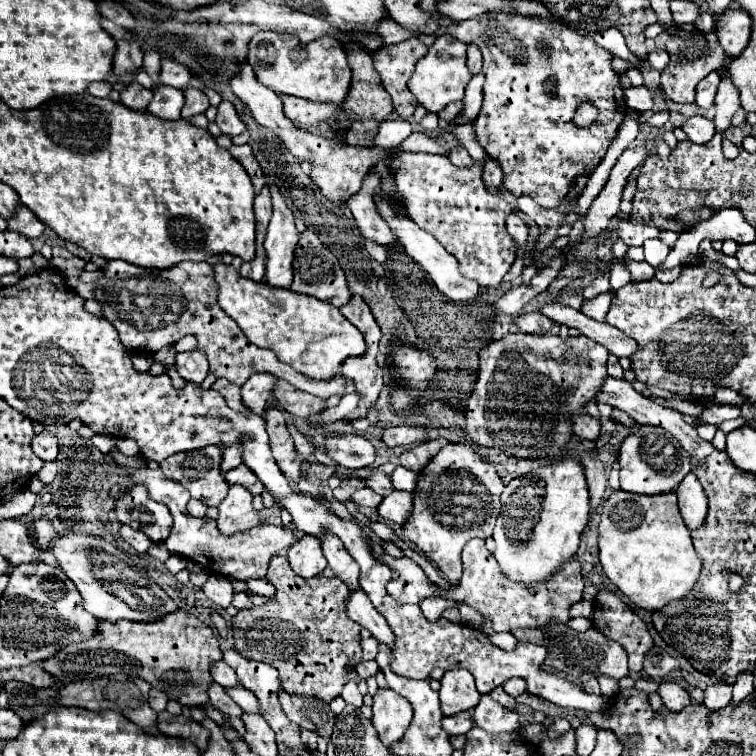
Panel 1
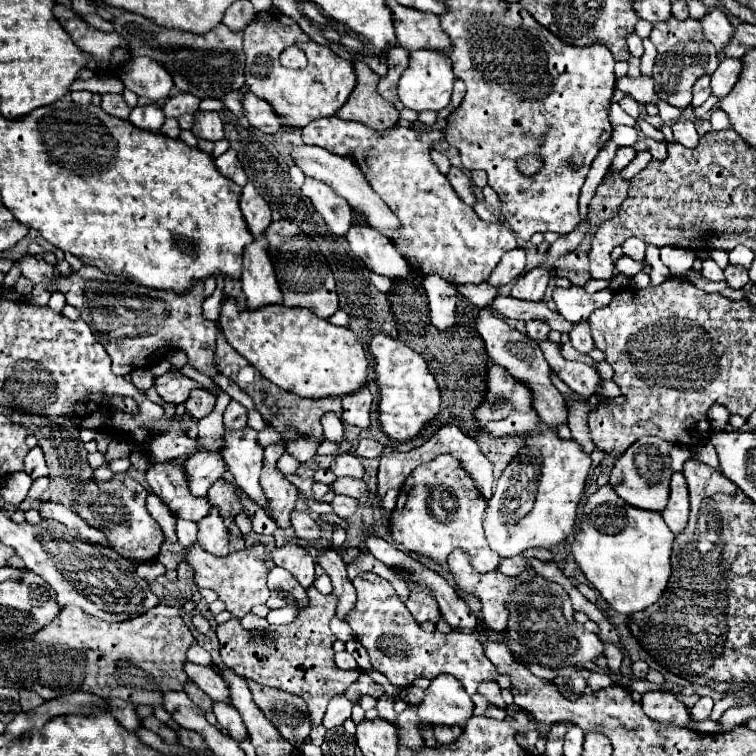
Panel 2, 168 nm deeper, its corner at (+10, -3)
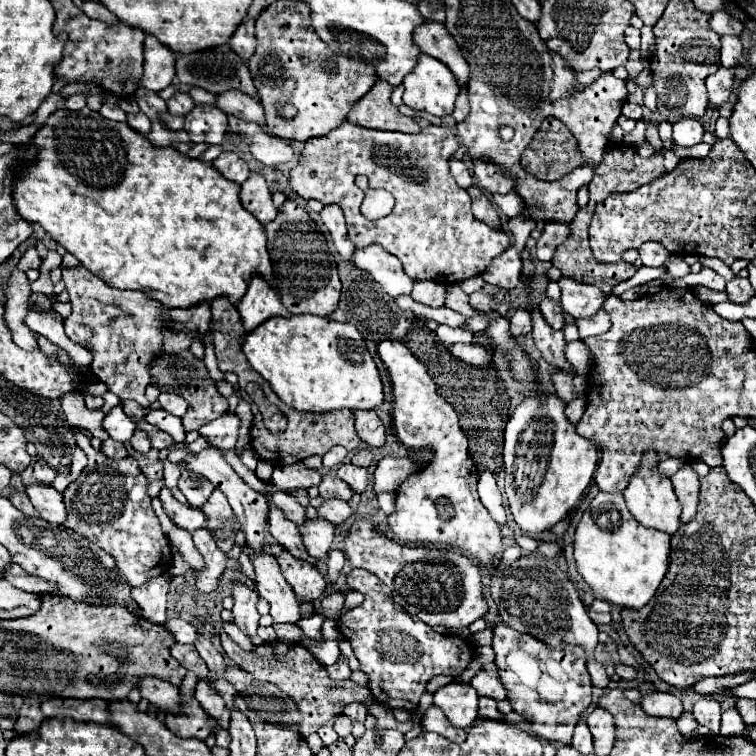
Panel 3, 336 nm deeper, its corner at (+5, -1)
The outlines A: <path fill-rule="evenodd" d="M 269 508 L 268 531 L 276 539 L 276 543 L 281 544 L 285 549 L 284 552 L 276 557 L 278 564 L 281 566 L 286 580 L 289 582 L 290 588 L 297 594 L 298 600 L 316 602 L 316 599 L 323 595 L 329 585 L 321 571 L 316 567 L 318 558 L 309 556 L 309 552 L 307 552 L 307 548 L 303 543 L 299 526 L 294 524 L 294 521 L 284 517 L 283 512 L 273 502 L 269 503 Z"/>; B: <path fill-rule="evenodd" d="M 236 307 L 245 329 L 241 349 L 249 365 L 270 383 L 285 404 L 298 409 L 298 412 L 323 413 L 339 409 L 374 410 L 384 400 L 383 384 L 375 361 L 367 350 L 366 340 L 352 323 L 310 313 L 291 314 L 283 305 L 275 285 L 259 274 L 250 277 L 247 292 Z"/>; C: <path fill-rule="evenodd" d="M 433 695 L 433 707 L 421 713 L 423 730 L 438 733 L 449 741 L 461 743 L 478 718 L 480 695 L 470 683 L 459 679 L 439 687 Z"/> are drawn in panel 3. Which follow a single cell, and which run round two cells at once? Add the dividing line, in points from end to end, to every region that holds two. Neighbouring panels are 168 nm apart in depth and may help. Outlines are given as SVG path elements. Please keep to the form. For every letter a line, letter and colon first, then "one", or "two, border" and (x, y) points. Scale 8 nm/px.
A: two, border (285, 550), (300, 558), (315, 565)
B: two, border (291, 315), (269, 316), (245, 332)
C: two, border (433, 707), (437, 707), (451, 724), (466, 731)

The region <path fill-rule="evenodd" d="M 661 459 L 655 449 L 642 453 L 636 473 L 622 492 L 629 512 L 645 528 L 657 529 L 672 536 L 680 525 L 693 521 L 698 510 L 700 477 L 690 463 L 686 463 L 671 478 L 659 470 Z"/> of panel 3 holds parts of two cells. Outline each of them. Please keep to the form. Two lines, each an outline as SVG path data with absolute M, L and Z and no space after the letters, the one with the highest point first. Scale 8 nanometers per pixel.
M647 449L642 453L636 473L631 477L622 495L629 512L641 523L641 526L657 529L672 536L682 525L680 522L682 508L675 496L671 479L659 470L660 461L661 459L655 449Z
M686 463L671 478L675 496L682 508L680 522L687 524L693 521L698 510L700 477L690 463Z

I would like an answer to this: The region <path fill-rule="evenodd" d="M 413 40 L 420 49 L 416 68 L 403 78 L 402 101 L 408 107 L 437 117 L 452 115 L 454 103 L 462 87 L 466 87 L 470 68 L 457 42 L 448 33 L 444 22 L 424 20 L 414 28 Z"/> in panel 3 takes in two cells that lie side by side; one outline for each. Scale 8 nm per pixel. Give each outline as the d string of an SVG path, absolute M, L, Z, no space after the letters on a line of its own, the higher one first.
M424 20L414 28L413 40L421 53L445 63L459 82L459 86L466 87L470 74L469 65L444 22Z
M420 53L416 68L405 75L402 85L405 105L440 118L452 115L461 89L451 69L426 53Z

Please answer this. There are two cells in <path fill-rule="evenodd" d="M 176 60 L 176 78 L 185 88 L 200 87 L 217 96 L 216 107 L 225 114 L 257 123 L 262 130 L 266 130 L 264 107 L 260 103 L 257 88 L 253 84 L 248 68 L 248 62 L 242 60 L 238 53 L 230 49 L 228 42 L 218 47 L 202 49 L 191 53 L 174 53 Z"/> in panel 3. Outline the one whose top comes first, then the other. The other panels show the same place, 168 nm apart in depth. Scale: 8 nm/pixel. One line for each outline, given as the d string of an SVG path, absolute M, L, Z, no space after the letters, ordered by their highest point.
M228 42L218 47L202 49L191 53L174 53L176 60L176 78L185 88L200 87L216 96L230 90L238 90L247 93L254 99L259 99L257 88L253 84L248 68L248 62L242 60L238 53L230 49Z
M230 90L220 93L216 99L216 107L225 114L232 114L234 117L257 123L262 130L266 130L266 118L264 107L259 99L254 99L238 90Z

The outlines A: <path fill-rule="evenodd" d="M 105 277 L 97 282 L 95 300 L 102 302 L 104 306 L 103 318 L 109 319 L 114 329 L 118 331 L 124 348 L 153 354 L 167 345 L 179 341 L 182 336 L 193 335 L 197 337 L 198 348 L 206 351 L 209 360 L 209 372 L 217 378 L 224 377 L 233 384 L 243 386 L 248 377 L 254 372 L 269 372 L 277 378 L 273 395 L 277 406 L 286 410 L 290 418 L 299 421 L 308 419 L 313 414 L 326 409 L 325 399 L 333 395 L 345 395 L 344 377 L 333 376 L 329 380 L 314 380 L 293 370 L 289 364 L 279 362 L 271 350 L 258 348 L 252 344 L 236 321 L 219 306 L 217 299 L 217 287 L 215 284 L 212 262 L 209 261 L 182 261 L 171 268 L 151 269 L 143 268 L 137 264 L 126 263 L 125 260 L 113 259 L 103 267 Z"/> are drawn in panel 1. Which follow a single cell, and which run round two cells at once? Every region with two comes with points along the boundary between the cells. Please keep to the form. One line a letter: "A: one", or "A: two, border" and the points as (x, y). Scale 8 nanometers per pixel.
A: two, border (277, 379), (284, 379), (295, 387), (324, 399)

